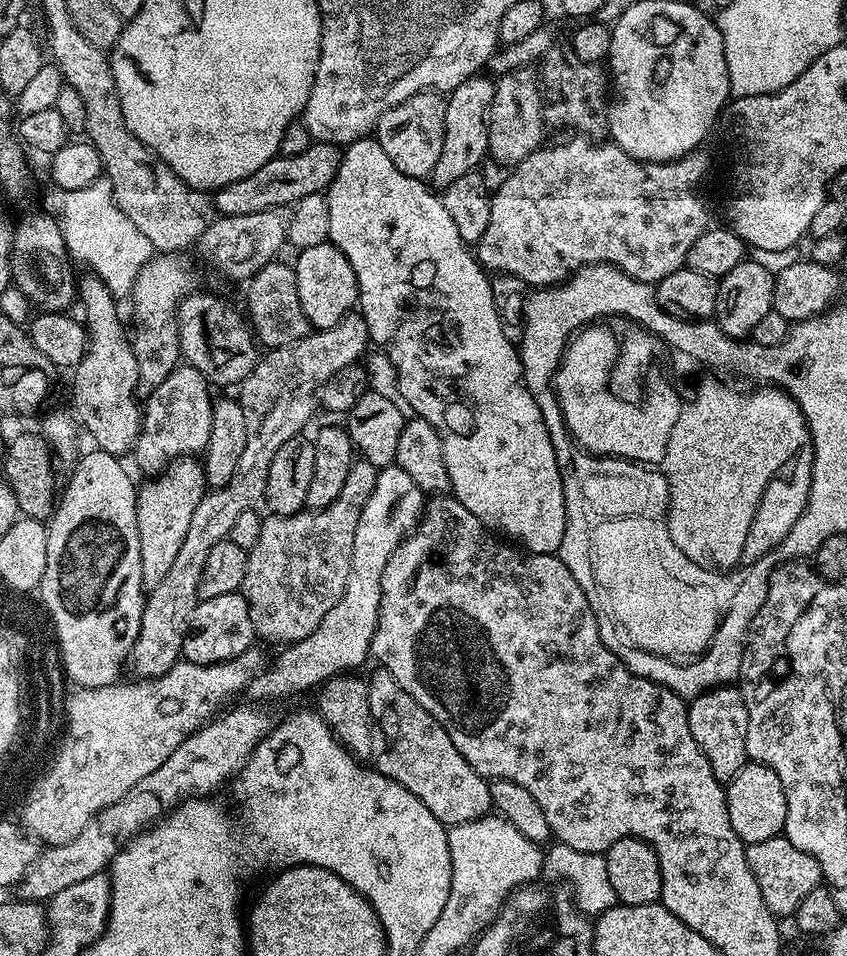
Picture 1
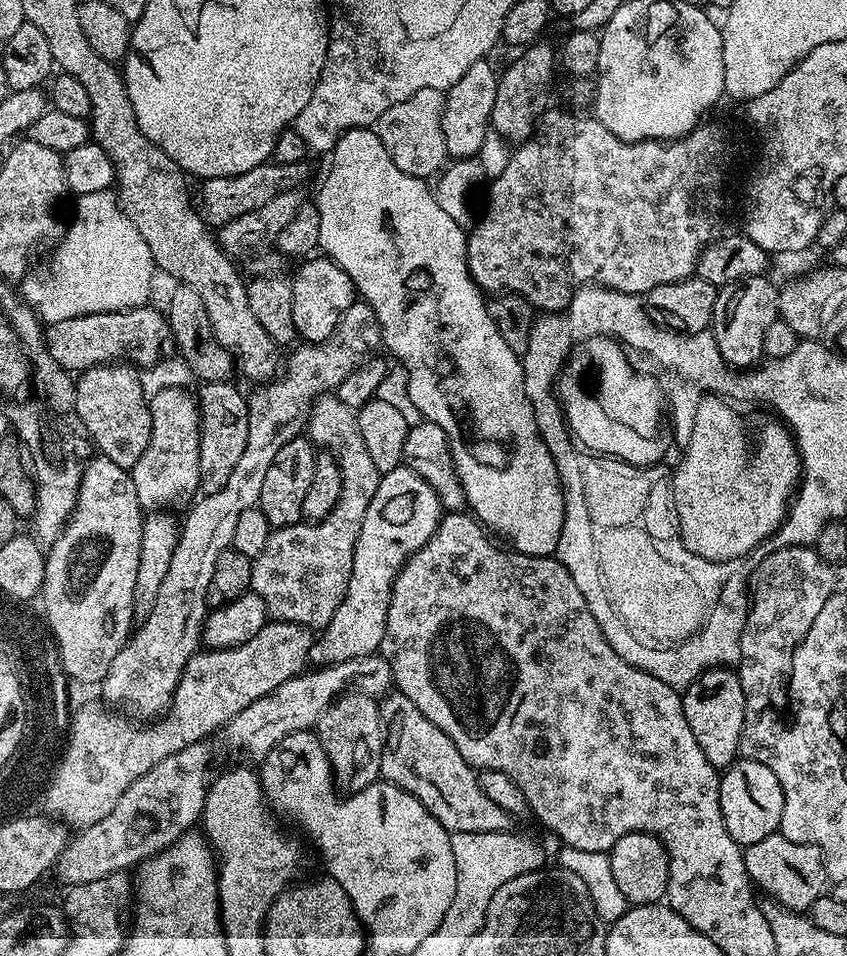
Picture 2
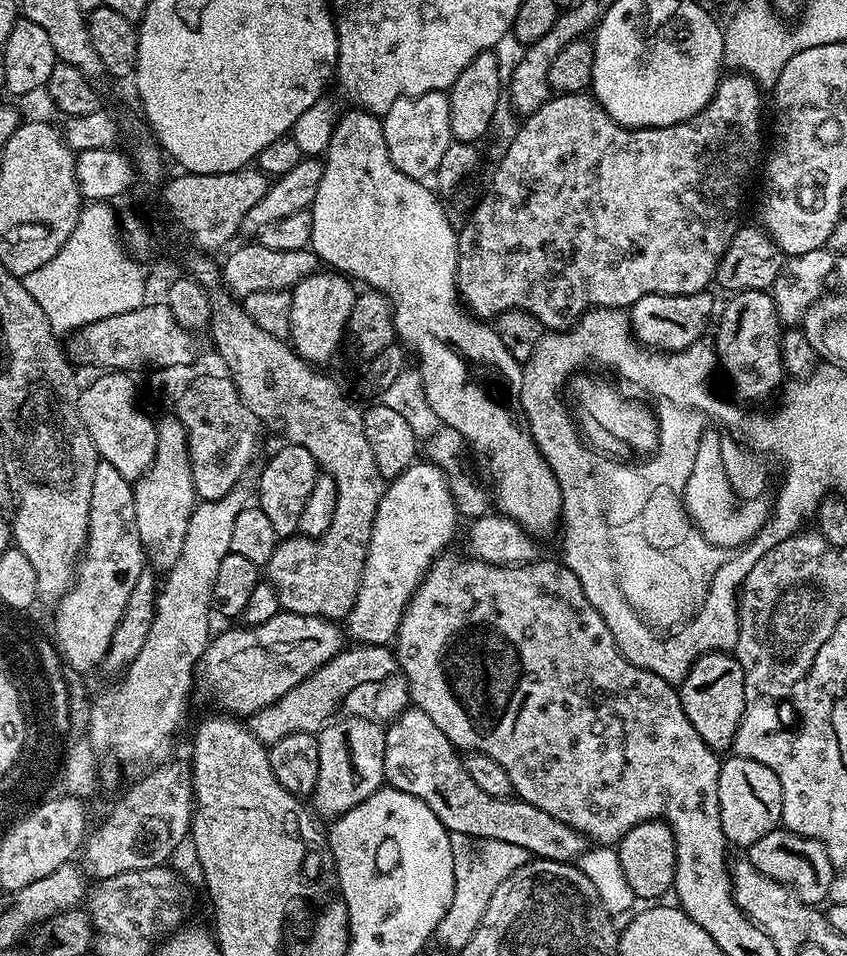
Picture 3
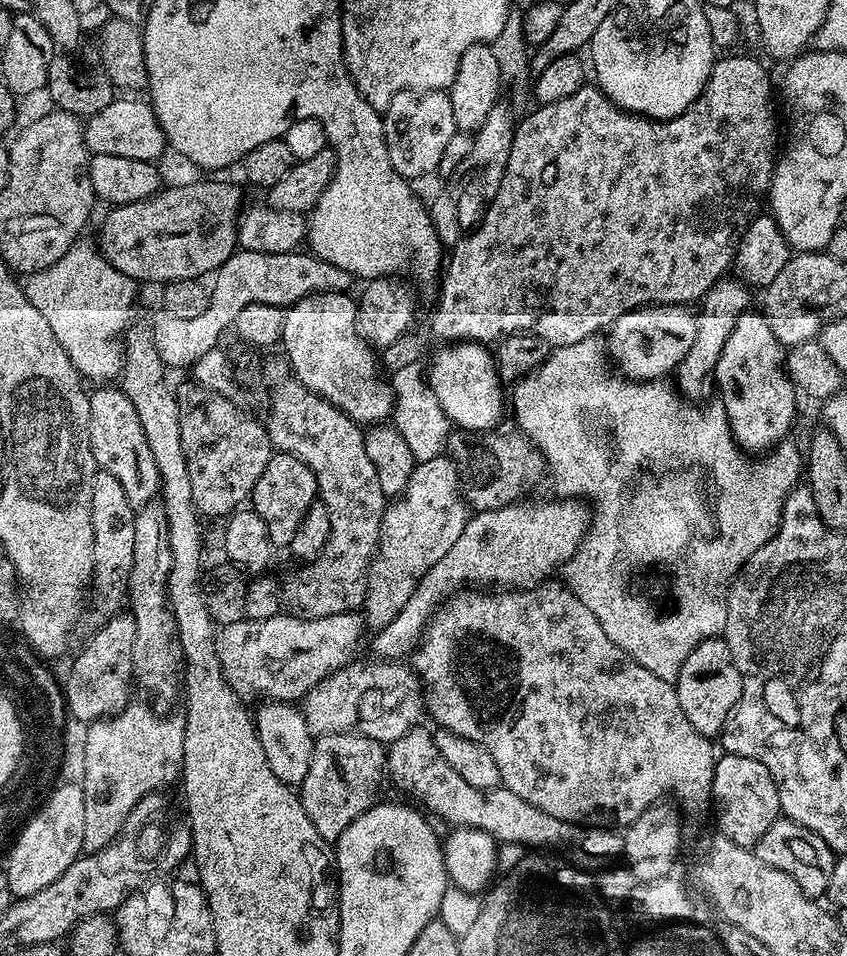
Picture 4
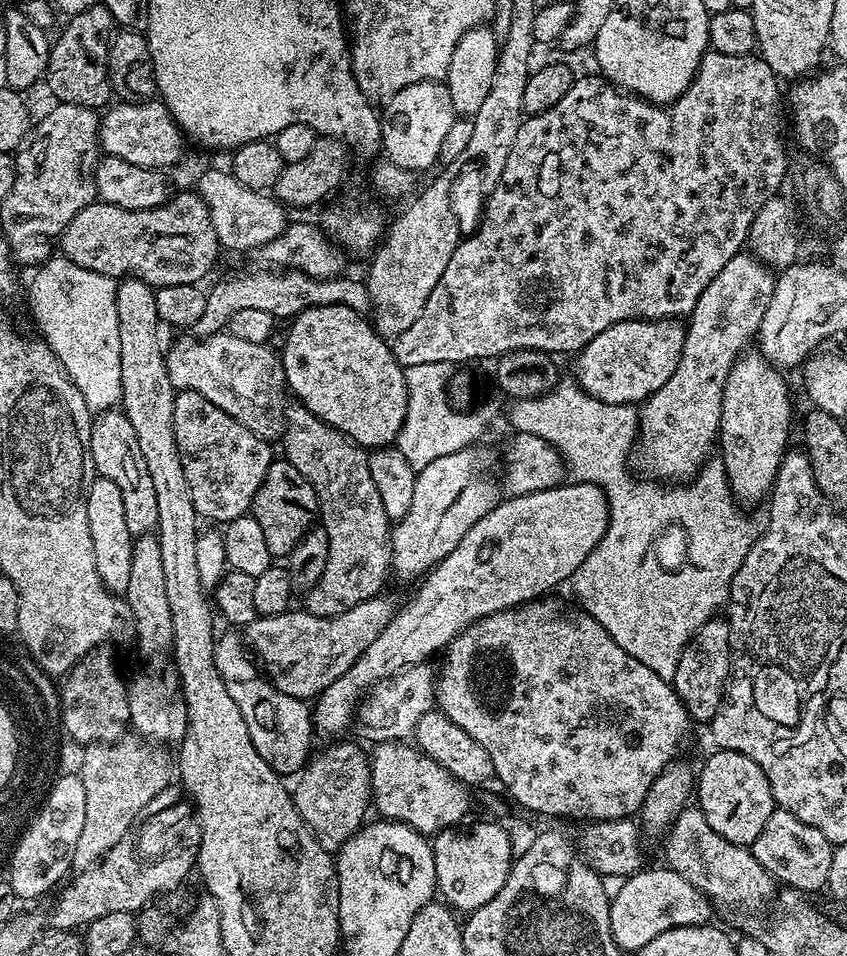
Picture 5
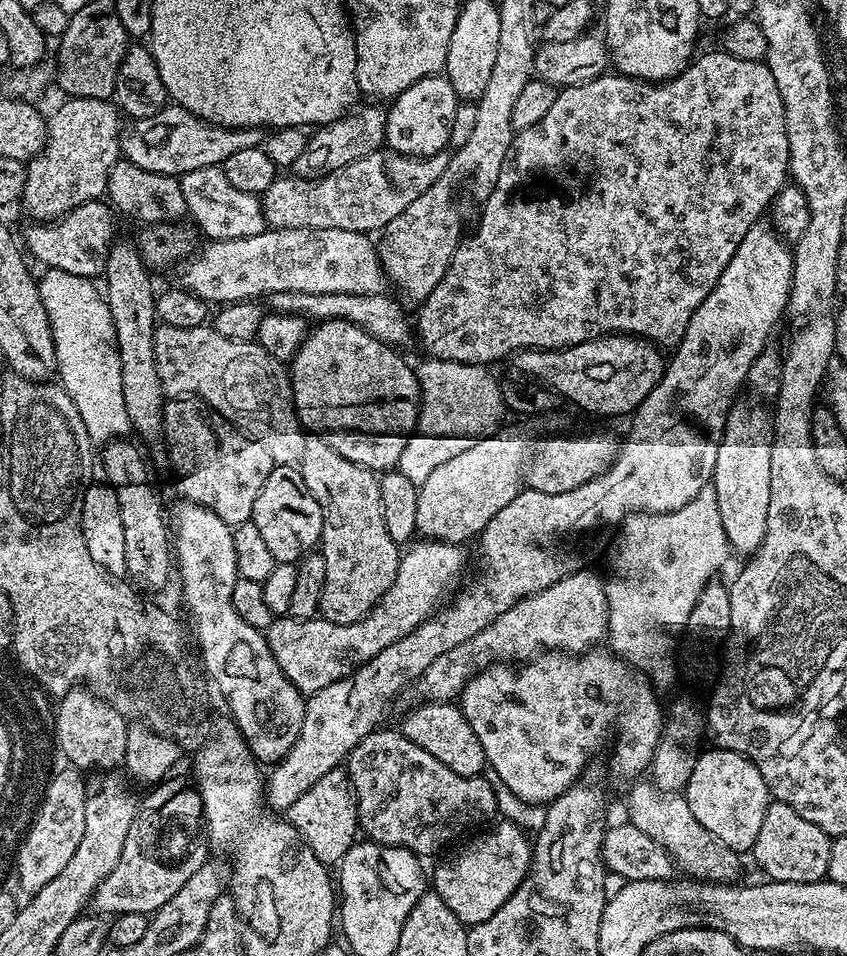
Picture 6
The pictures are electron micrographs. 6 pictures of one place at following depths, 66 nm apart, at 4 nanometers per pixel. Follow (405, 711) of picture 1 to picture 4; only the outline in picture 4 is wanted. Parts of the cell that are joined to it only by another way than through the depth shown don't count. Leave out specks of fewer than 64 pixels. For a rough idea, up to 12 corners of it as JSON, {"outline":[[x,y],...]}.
{"outline":[[433,733],[392,741],[386,772],[448,826],[548,850],[581,870],[624,855],[611,827],[571,824],[503,786],[470,786]]}

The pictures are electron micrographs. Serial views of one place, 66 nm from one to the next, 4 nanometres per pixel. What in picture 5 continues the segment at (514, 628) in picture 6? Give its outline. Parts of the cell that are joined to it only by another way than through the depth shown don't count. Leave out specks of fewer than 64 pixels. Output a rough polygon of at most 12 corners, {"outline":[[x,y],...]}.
{"outline":[[425,662],[373,684],[358,705],[371,742],[404,742],[436,708]]}

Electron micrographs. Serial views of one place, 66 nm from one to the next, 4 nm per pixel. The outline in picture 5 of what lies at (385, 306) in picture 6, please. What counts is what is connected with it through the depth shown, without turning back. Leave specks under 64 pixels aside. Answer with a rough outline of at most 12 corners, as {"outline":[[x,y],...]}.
{"outline":[[295,270],[232,276],[207,289],[197,337],[224,332],[238,310],[291,318],[310,306],[371,309],[349,275]]}

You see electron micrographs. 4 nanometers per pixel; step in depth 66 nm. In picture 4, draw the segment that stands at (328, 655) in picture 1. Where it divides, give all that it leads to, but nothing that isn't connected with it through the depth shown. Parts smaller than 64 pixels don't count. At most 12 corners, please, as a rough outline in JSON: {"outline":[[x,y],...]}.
{"outline":[[456,463],[385,507],[362,615],[385,628],[470,515]]}

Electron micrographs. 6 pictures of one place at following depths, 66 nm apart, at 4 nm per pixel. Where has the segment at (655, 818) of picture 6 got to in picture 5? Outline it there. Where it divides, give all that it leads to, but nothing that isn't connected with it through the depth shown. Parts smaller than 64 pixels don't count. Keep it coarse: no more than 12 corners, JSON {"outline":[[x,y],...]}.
{"outline":[[698,806],[663,837],[667,867],[748,920],[778,882]]}

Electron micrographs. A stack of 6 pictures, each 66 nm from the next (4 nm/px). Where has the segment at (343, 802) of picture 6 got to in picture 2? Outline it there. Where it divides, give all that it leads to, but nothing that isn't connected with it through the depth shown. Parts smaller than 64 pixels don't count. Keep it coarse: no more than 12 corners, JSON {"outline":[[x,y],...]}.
{"outline":[[337,696],[314,731],[335,787],[381,779],[377,697]]}

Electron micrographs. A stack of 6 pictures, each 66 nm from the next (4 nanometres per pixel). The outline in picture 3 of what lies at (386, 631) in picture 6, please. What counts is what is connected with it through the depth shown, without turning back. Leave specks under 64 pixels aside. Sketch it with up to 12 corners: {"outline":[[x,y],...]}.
{"outline":[[283,610],[211,637],[198,684],[247,718],[345,647],[339,623]]}

